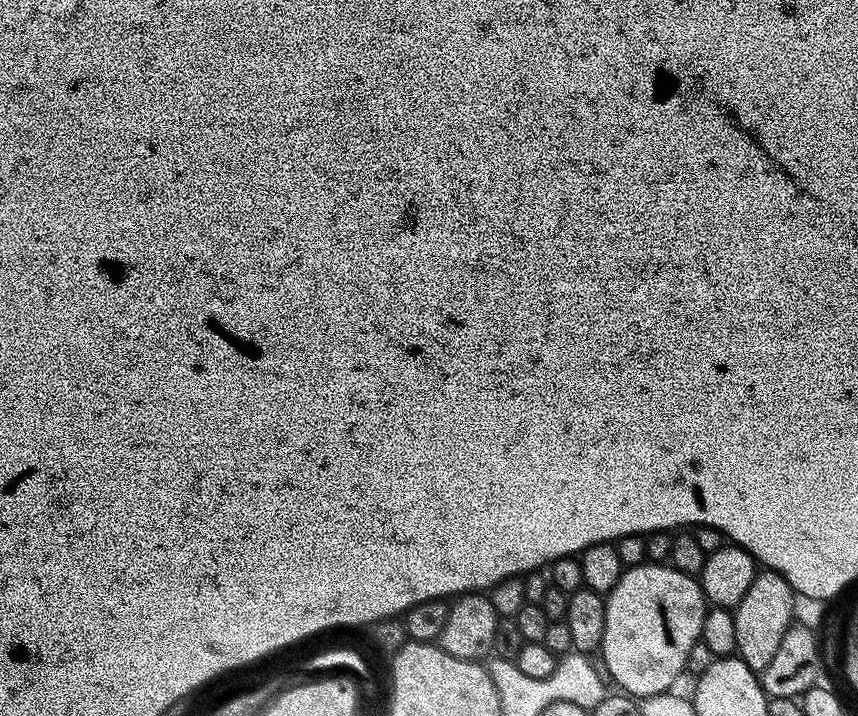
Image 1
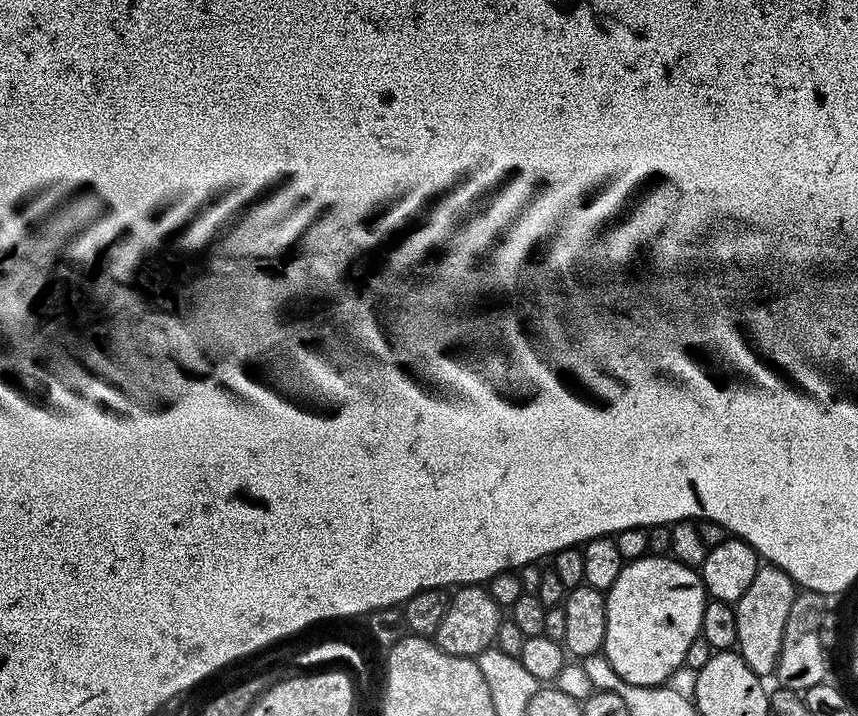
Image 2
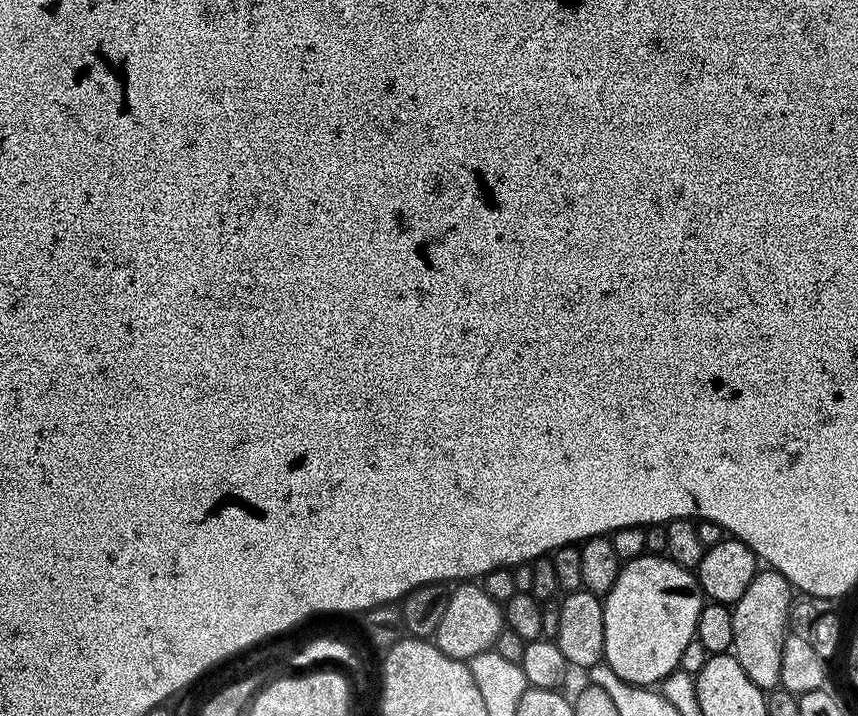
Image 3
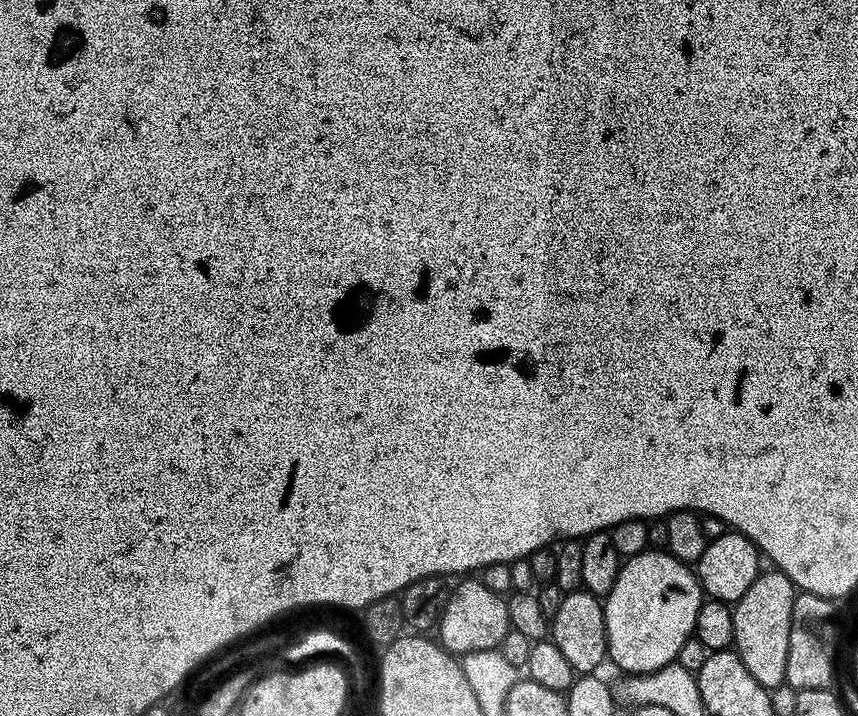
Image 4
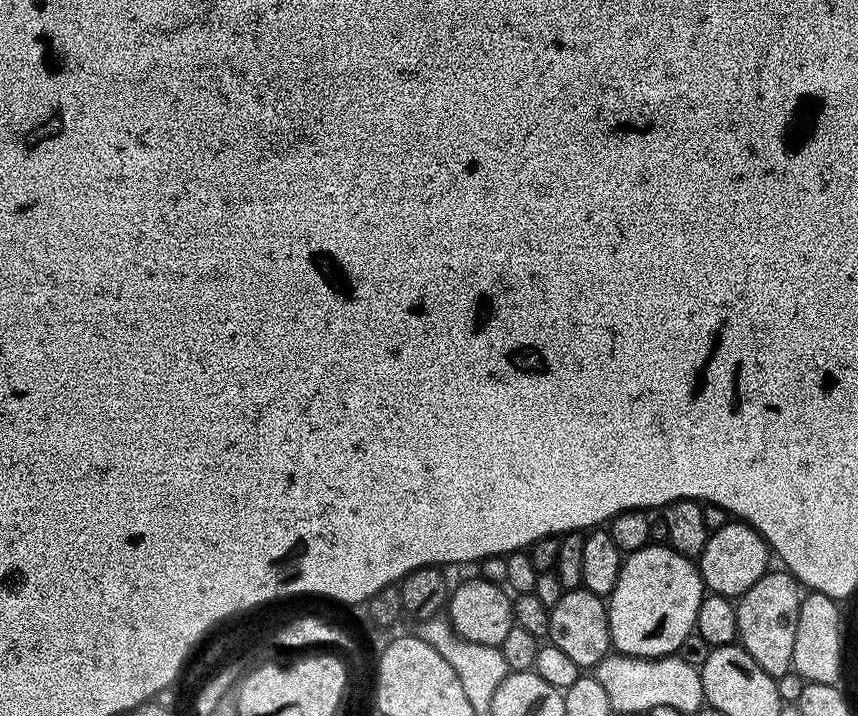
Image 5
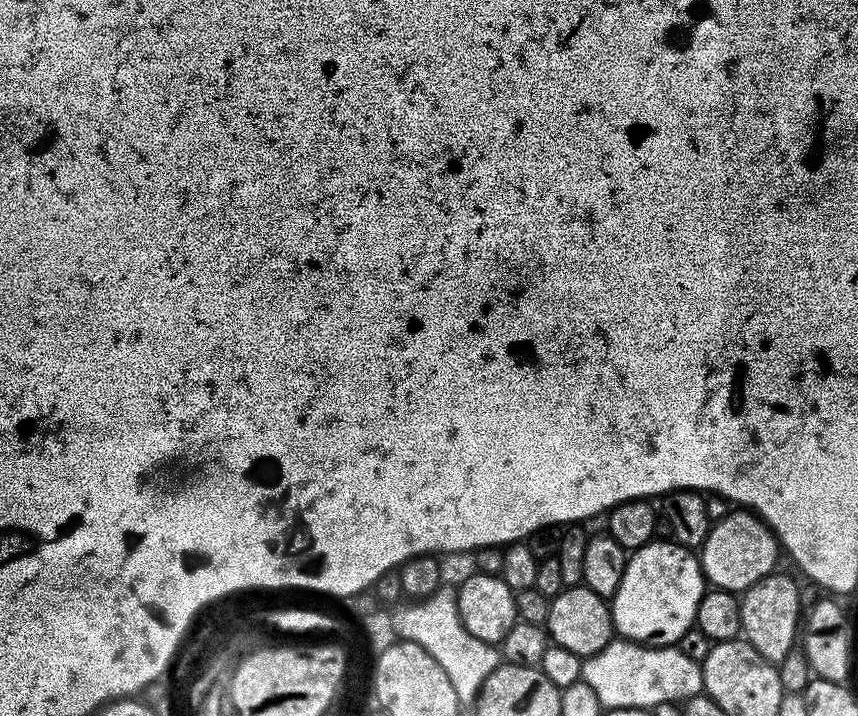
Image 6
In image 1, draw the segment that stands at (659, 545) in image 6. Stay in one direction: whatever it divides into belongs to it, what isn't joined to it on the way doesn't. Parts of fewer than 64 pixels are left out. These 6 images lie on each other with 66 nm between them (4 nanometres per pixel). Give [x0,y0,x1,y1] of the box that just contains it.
[602,562,706,698]

